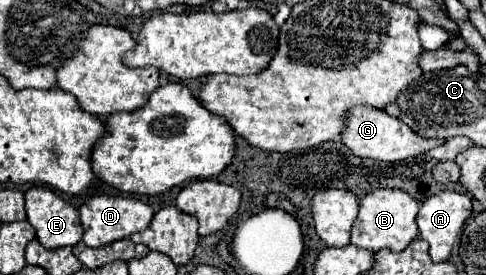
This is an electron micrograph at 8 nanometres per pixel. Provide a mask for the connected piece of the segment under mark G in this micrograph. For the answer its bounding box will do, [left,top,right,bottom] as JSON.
[340,106,444,162]

